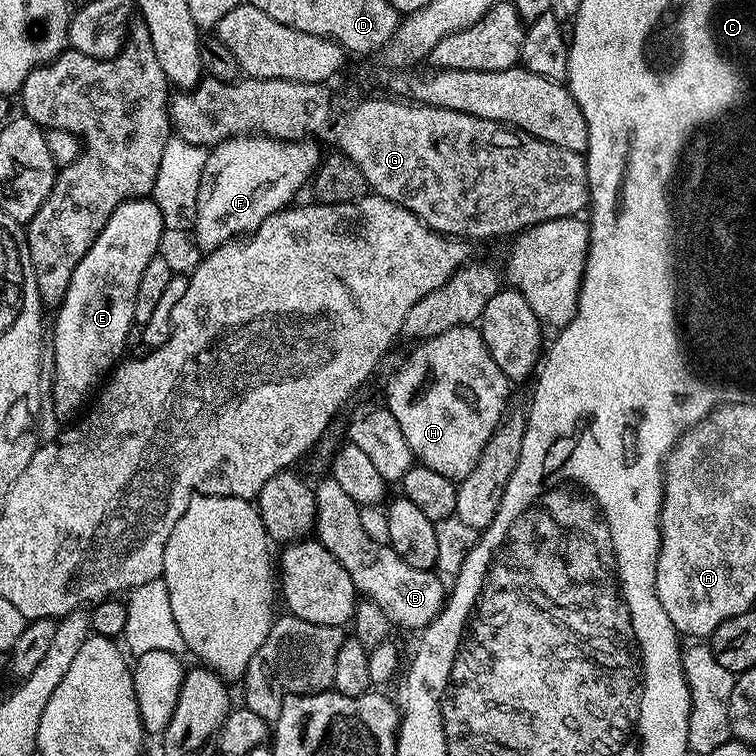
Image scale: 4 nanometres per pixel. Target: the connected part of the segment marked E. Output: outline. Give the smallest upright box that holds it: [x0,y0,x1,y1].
[50,198,166,416]

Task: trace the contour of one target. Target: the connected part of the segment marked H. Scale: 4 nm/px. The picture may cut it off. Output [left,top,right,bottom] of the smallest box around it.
[384,326,510,481]

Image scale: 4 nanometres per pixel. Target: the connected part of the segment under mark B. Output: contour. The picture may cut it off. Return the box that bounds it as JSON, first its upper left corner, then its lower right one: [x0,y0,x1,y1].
[314,478,446,631]

